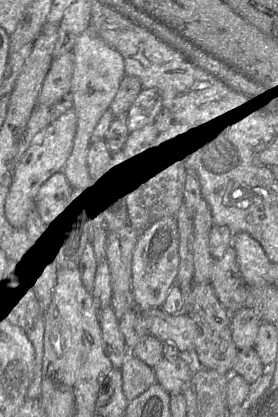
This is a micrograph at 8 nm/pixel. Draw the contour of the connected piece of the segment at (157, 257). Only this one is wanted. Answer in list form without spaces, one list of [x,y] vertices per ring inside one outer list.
[[[175,217],[162,218],[139,234],[132,261],[132,301],[138,310],[162,308],[170,290],[177,284],[179,233]]]

